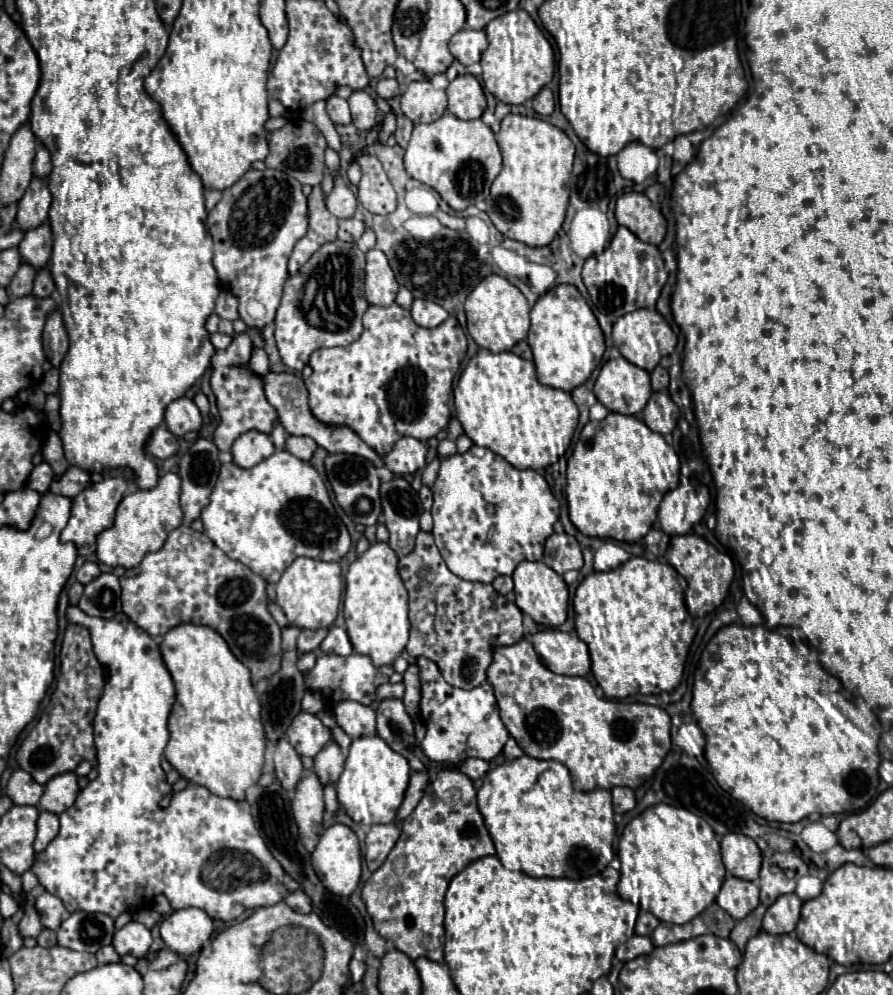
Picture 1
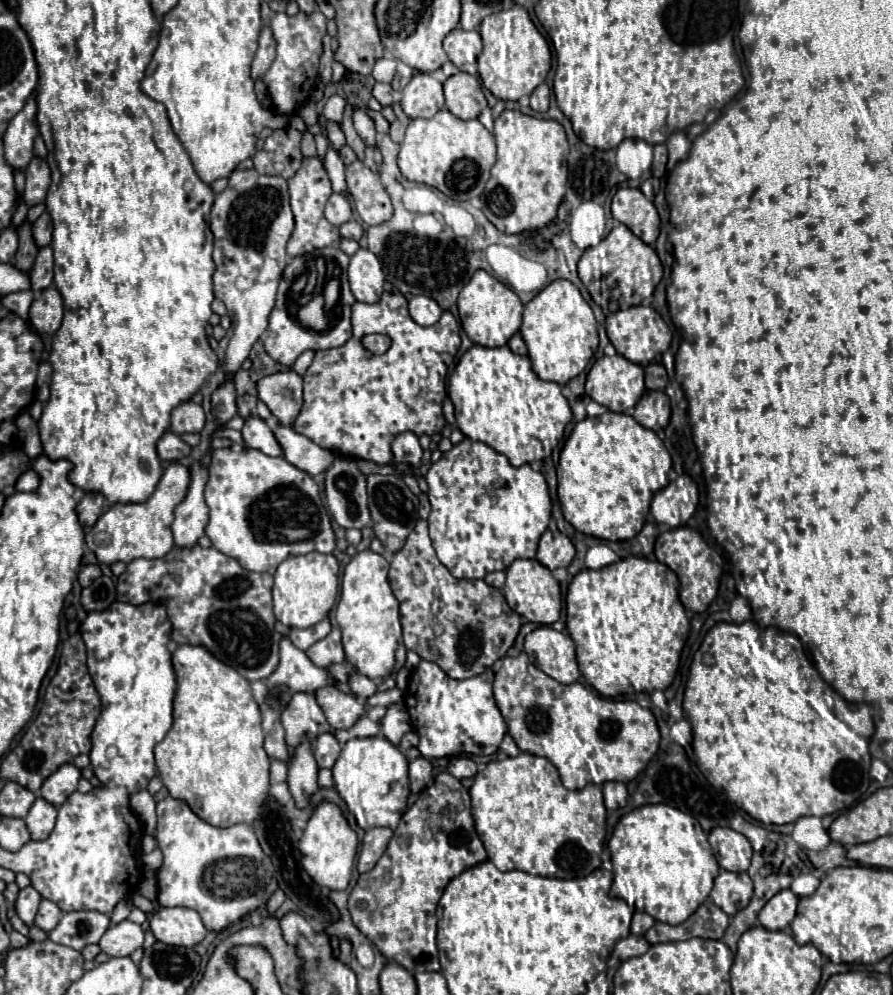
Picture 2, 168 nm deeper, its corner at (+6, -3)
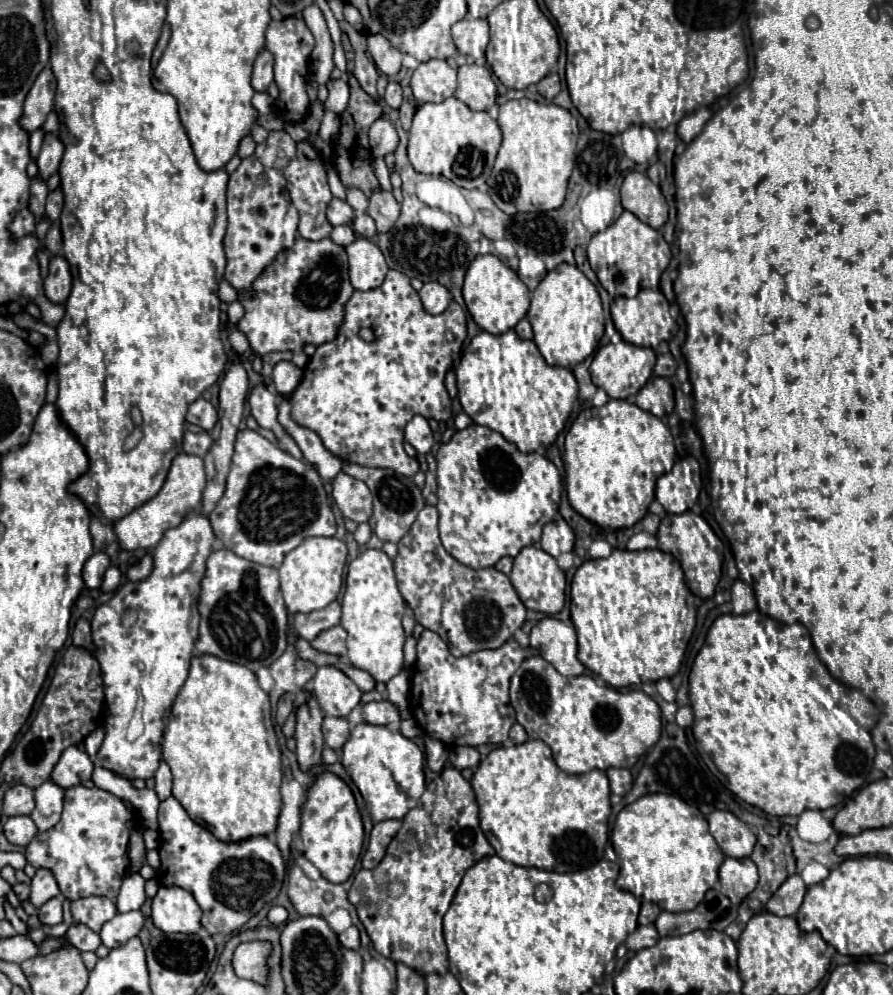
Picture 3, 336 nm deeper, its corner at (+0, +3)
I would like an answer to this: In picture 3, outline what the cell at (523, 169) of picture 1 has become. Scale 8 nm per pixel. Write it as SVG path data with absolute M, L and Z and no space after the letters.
M518 99L518 101L506 101L500 105L498 125L502 129L502 145L496 155L494 169L488 177L488 193L492 201L508 215L514 213L526 213L526 211L550 211L558 209L564 203L568 179L574 169L576 161L576 145L578 139L578 122L576 117L558 105L542 105L532 99Z

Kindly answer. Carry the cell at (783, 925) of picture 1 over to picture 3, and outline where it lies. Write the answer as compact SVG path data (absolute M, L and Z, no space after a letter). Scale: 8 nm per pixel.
M790 875L780 885L776 895L772 895L772 899L766 903L766 909L774 915L780 915L780 917L796 915L802 905L804 895L806 895L806 885L800 879L800 875Z

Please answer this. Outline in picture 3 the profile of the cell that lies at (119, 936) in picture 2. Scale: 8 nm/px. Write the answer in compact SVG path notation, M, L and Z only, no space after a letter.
M140 911L116 913L114 919L104 923L104 927L100 929L100 939L108 949L114 949L124 945L128 939L136 937L142 927L144 927L144 917Z

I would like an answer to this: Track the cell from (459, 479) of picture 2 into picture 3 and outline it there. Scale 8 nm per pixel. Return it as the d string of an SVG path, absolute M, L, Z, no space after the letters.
M468 425L456 431L438 453L438 513L444 549L462 565L472 569L492 567L504 555L516 557L520 549L538 545L542 527L554 519L560 505L562 479L556 465L538 453L522 453L514 443L484 425Z

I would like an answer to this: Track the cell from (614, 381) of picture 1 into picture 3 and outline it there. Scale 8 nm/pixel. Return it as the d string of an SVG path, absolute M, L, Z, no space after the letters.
M620 341L620 343L608 343L600 347L594 355L594 361L590 365L592 381L596 387L604 389L612 399L628 399L630 395L636 395L646 381L652 377L652 367L656 363L654 349L648 347L636 347L632 343Z

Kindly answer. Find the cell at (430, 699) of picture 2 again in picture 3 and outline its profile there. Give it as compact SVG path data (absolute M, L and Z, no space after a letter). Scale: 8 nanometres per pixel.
M424 629L418 639L418 659L412 669L410 715L414 715L414 719L418 719L426 729L432 729L426 731L430 737L440 739L450 747L478 747L482 743L500 745L508 739L508 731L516 723L516 713L508 699L510 677L516 673L520 663L532 655L538 655L538 651L522 647L516 639L508 639L498 649L454 657L440 635Z

